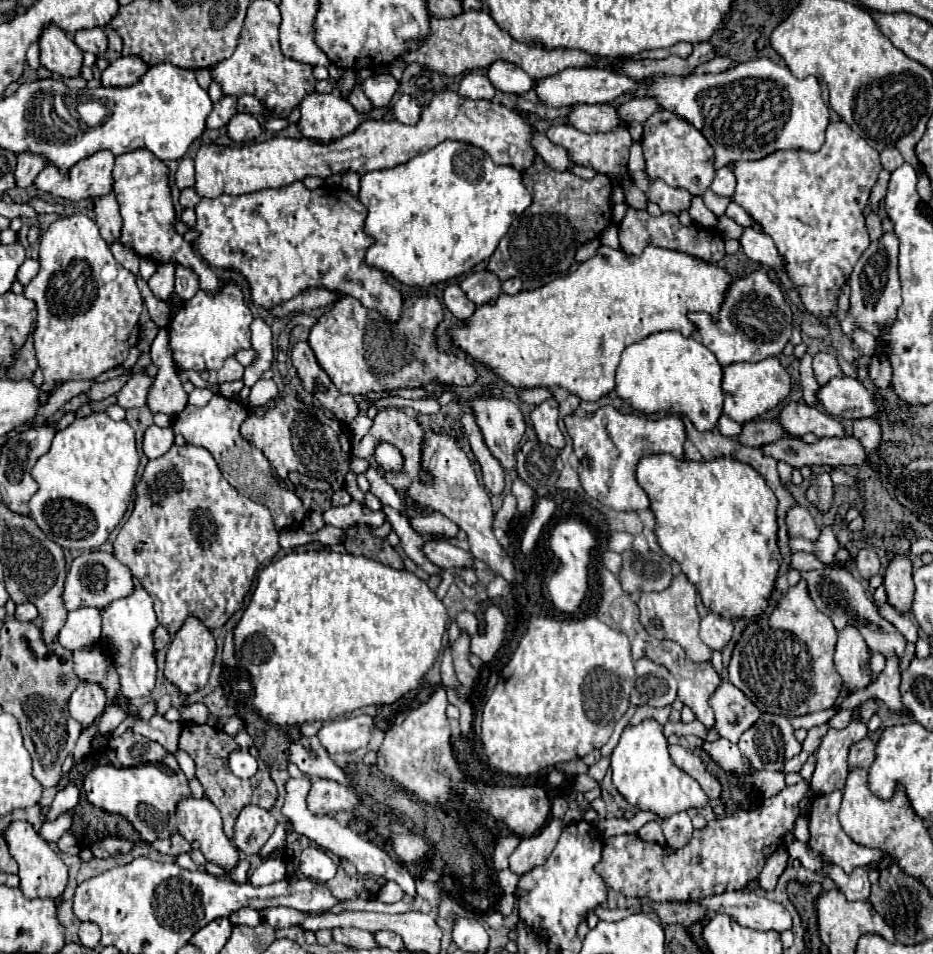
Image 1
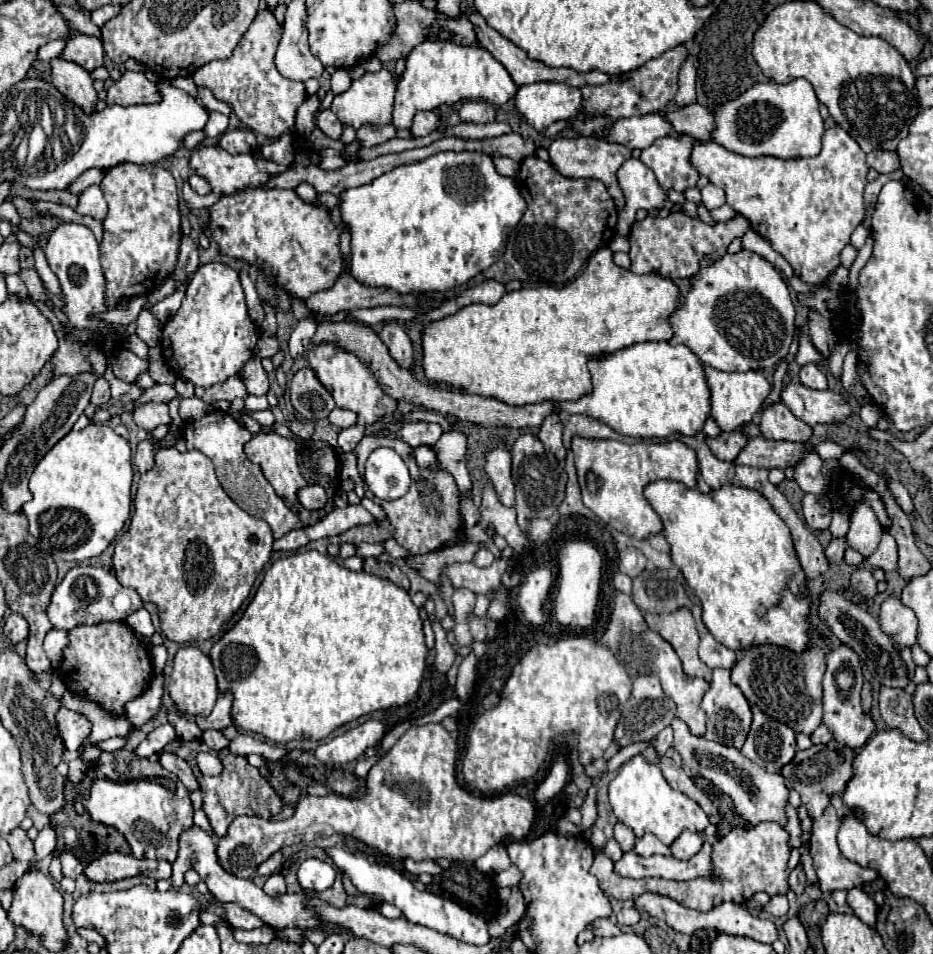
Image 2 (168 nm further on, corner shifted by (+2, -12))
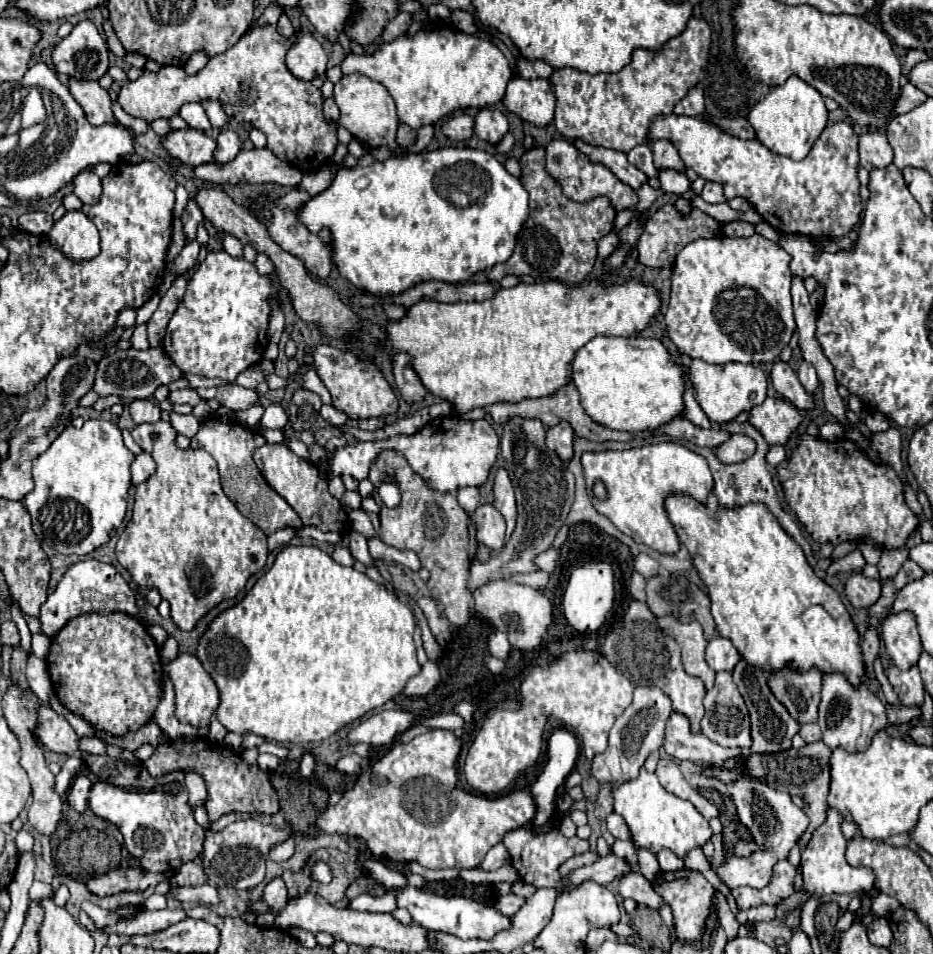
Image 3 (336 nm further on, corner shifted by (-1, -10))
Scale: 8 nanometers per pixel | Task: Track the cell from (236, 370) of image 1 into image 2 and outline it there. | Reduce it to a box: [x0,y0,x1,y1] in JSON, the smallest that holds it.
[203,376,247,404]

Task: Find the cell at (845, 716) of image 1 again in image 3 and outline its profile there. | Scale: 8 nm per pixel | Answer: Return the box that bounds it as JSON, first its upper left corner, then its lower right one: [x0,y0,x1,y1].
[800,724,822,742]

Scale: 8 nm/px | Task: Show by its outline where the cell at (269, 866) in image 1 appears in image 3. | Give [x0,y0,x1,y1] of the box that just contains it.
[264,876,288,908]

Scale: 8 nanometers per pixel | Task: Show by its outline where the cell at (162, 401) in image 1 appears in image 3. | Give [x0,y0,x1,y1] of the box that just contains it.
[130,398,160,424]

